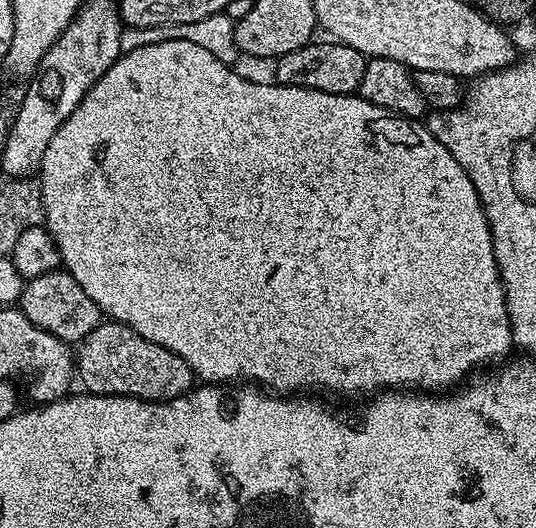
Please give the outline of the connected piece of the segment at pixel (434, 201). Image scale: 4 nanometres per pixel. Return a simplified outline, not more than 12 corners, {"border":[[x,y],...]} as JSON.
{"border":[[123,51],[46,144],[101,315],[204,384],[513,349],[427,125]]}

